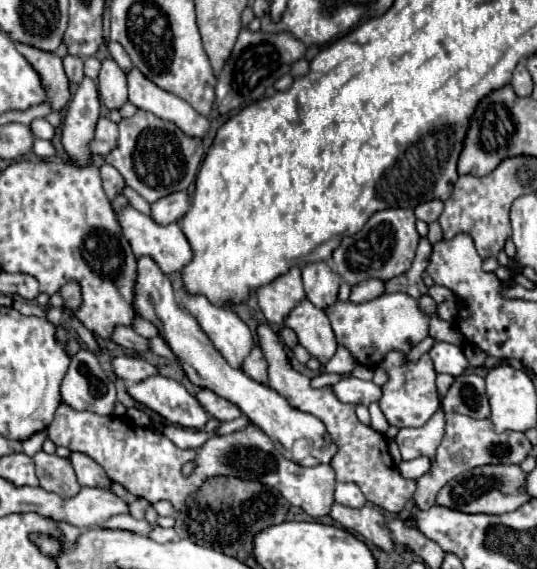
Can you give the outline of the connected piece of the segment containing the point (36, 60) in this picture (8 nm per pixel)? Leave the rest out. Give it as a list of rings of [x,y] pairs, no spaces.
[[[17,44],[17,50],[25,56],[25,60],[35,68],[35,72],[41,76],[43,88],[47,92],[47,104],[51,104],[53,112],[61,112],[67,102],[71,100],[71,90],[69,90],[69,80],[65,76],[61,58],[51,54],[51,52],[43,52],[37,50],[33,46],[21,46]]]

